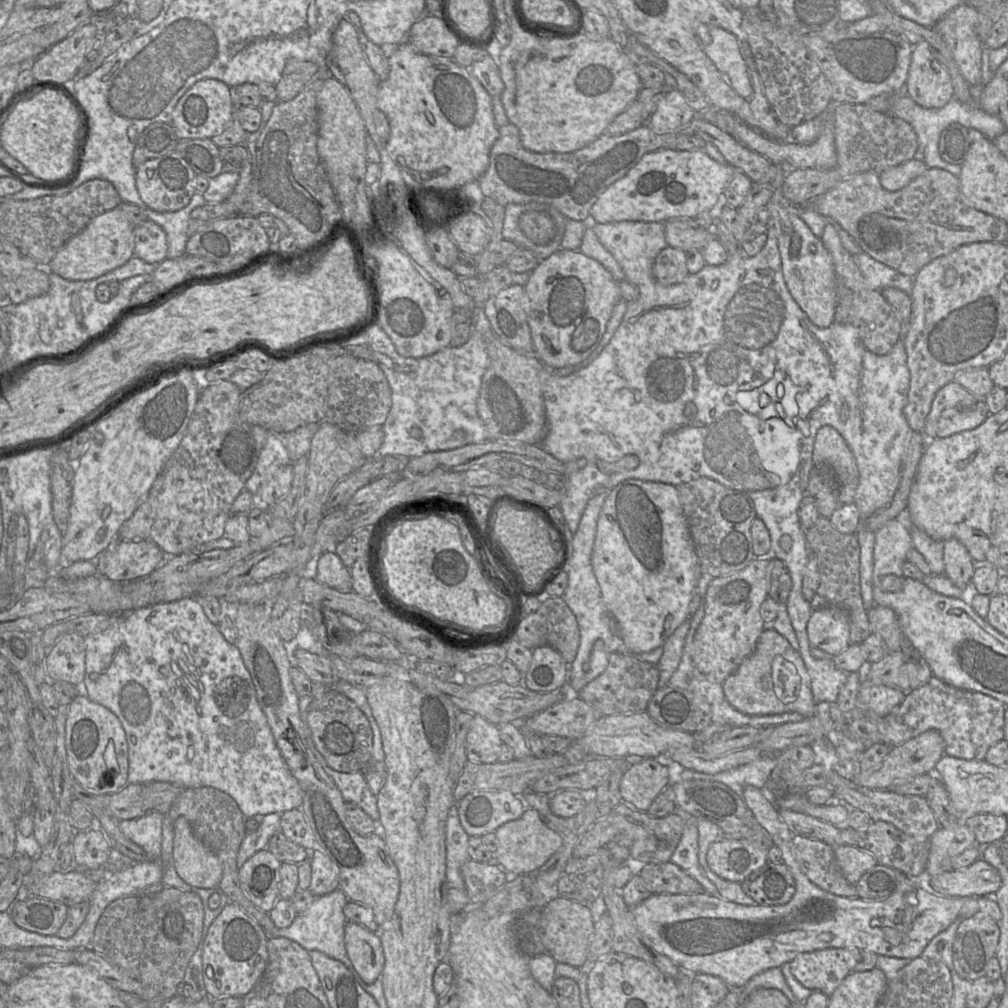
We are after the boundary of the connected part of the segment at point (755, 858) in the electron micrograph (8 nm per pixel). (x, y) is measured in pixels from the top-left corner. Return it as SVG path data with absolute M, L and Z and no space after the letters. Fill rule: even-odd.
M719 838L709 847L707 863L720 878L741 883L768 862L767 851L746 840Z

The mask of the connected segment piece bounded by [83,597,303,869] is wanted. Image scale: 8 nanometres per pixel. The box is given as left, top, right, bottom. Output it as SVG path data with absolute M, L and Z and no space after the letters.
M185 597L173 602L145 606L127 613L125 617L121 617L119 621L114 622L104 631L84 637L85 676L83 684L87 696L112 711L123 726L128 746L128 784L169 782L184 789L212 787L231 796L245 818L264 815L259 828L255 832L246 833L241 842L236 859L239 869L248 858L267 848L272 836L280 831L280 816L282 813L292 809L300 809L303 799L300 786L291 774L276 745L267 718L258 703L250 673L245 667L238 647L228 643L219 631L218 626L208 619L198 598Z

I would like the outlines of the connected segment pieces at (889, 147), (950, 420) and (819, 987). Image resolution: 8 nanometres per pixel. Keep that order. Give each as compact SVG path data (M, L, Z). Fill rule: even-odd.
M839 104L834 110L834 135L837 168L842 179L869 170L878 175L894 166L913 159L918 150L914 128L903 119L873 110L866 104Z
M952 381L936 393L922 433L927 439L946 438L953 434L978 427L988 415L989 411L985 397L976 396L958 382Z
M826 948L797 955L790 972L804 987L830 996L849 975L858 959L857 948Z

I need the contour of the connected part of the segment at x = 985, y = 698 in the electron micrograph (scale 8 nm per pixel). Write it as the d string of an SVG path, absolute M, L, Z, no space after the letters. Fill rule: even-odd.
M858 671L847 675L836 703L843 713L849 712L852 719L859 722L860 727L871 735L874 743L885 743L894 747L923 732L936 730L944 740L946 755L985 761L988 749L1004 739L1006 705L991 696L955 688L932 676L926 684L908 691L903 702L890 714L880 717L869 709L862 709L857 703L863 673L864 671Z

